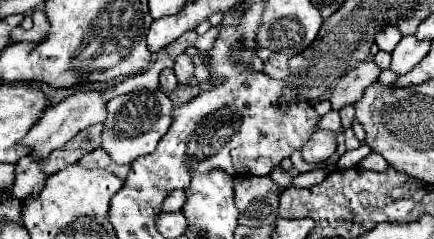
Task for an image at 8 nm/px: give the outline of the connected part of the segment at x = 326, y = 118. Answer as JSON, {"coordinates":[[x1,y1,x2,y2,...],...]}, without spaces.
{"coordinates":[[331,110,329,113,322,116,317,125,317,130,319,129,328,129,335,132,343,131,339,112]]}

